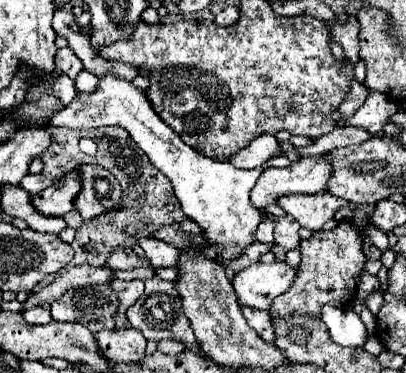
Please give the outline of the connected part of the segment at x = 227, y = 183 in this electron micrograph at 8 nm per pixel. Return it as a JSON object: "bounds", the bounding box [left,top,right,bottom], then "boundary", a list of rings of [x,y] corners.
{"bounds":[50,76,291,260],"boundary":[[[102,76],[94,92],[80,94],[82,106],[66,106],[62,112],[50,118],[52,126],[68,128],[96,128],[96,126],[122,126],[134,138],[134,142],[148,154],[150,162],[172,182],[174,194],[182,204],[184,214],[194,220],[210,248],[222,260],[234,260],[244,254],[244,248],[254,242],[256,228],[262,220],[262,214],[248,204],[250,190],[264,172],[264,168],[287,167],[291,161],[278,156],[266,161],[254,170],[234,168],[230,162],[220,162],[208,156],[202,156],[176,136],[168,124],[156,116],[148,104],[142,90],[134,88],[128,80],[116,80],[114,76]]]}

